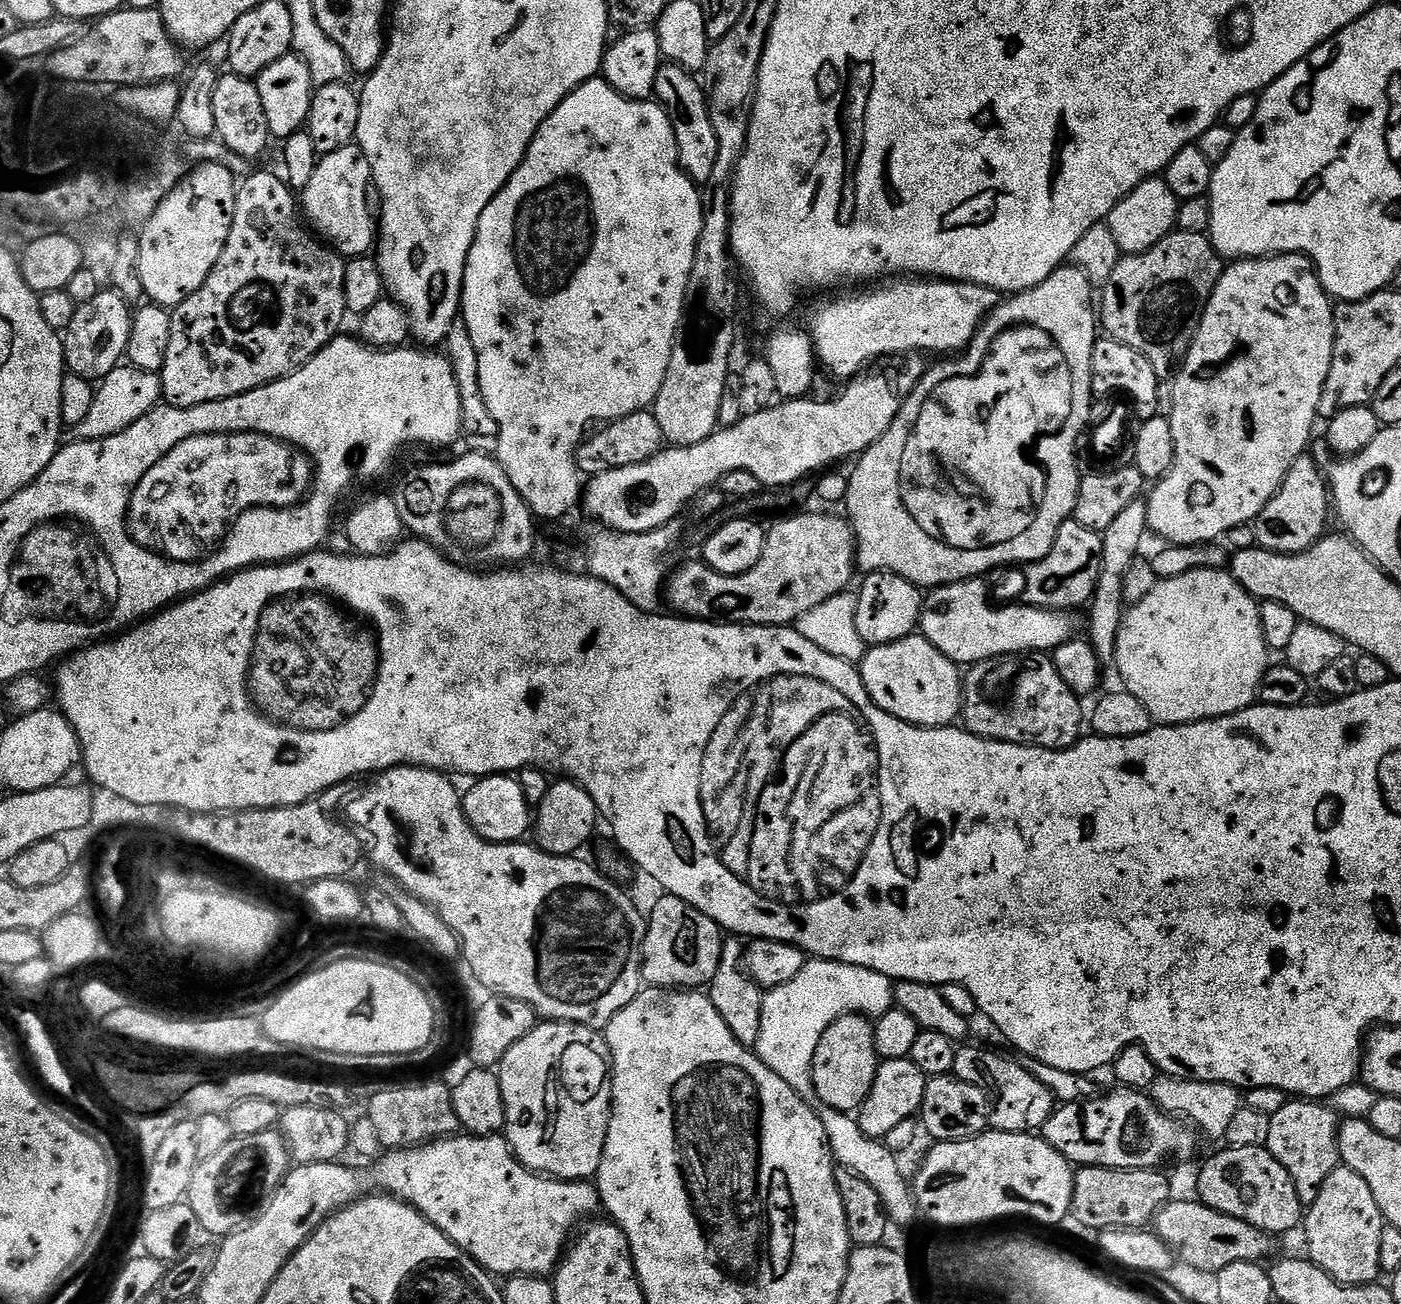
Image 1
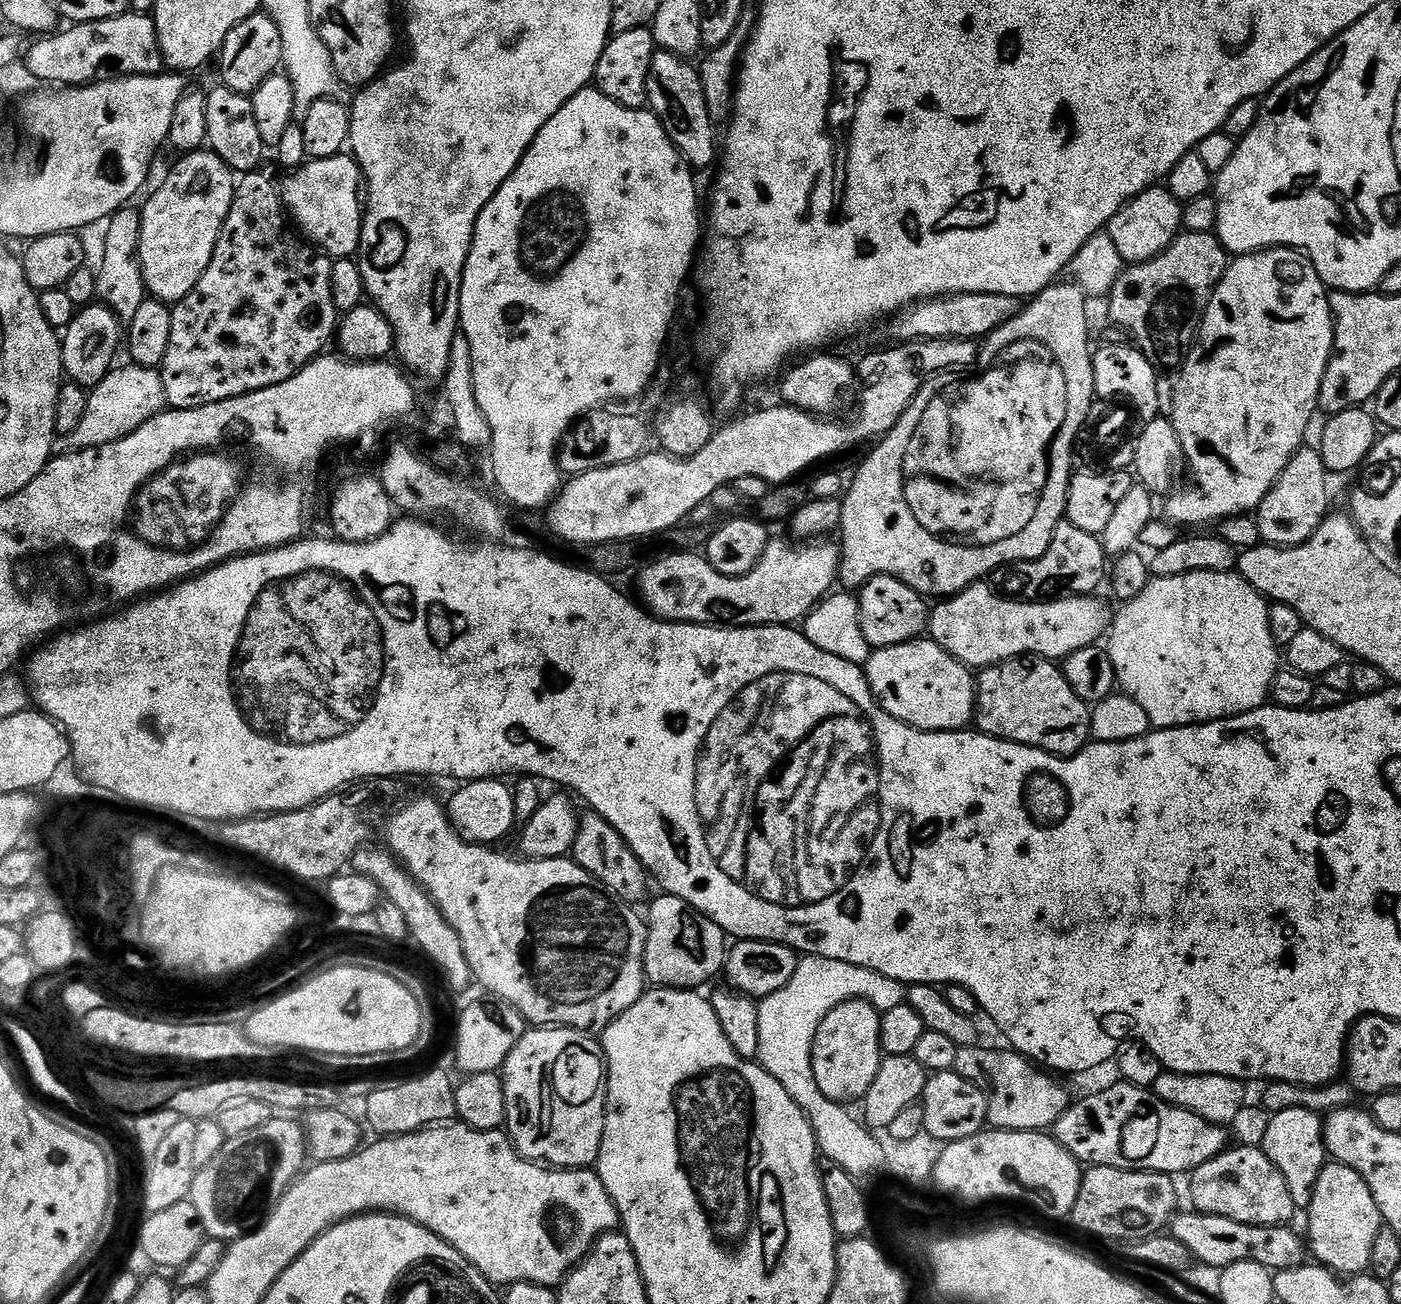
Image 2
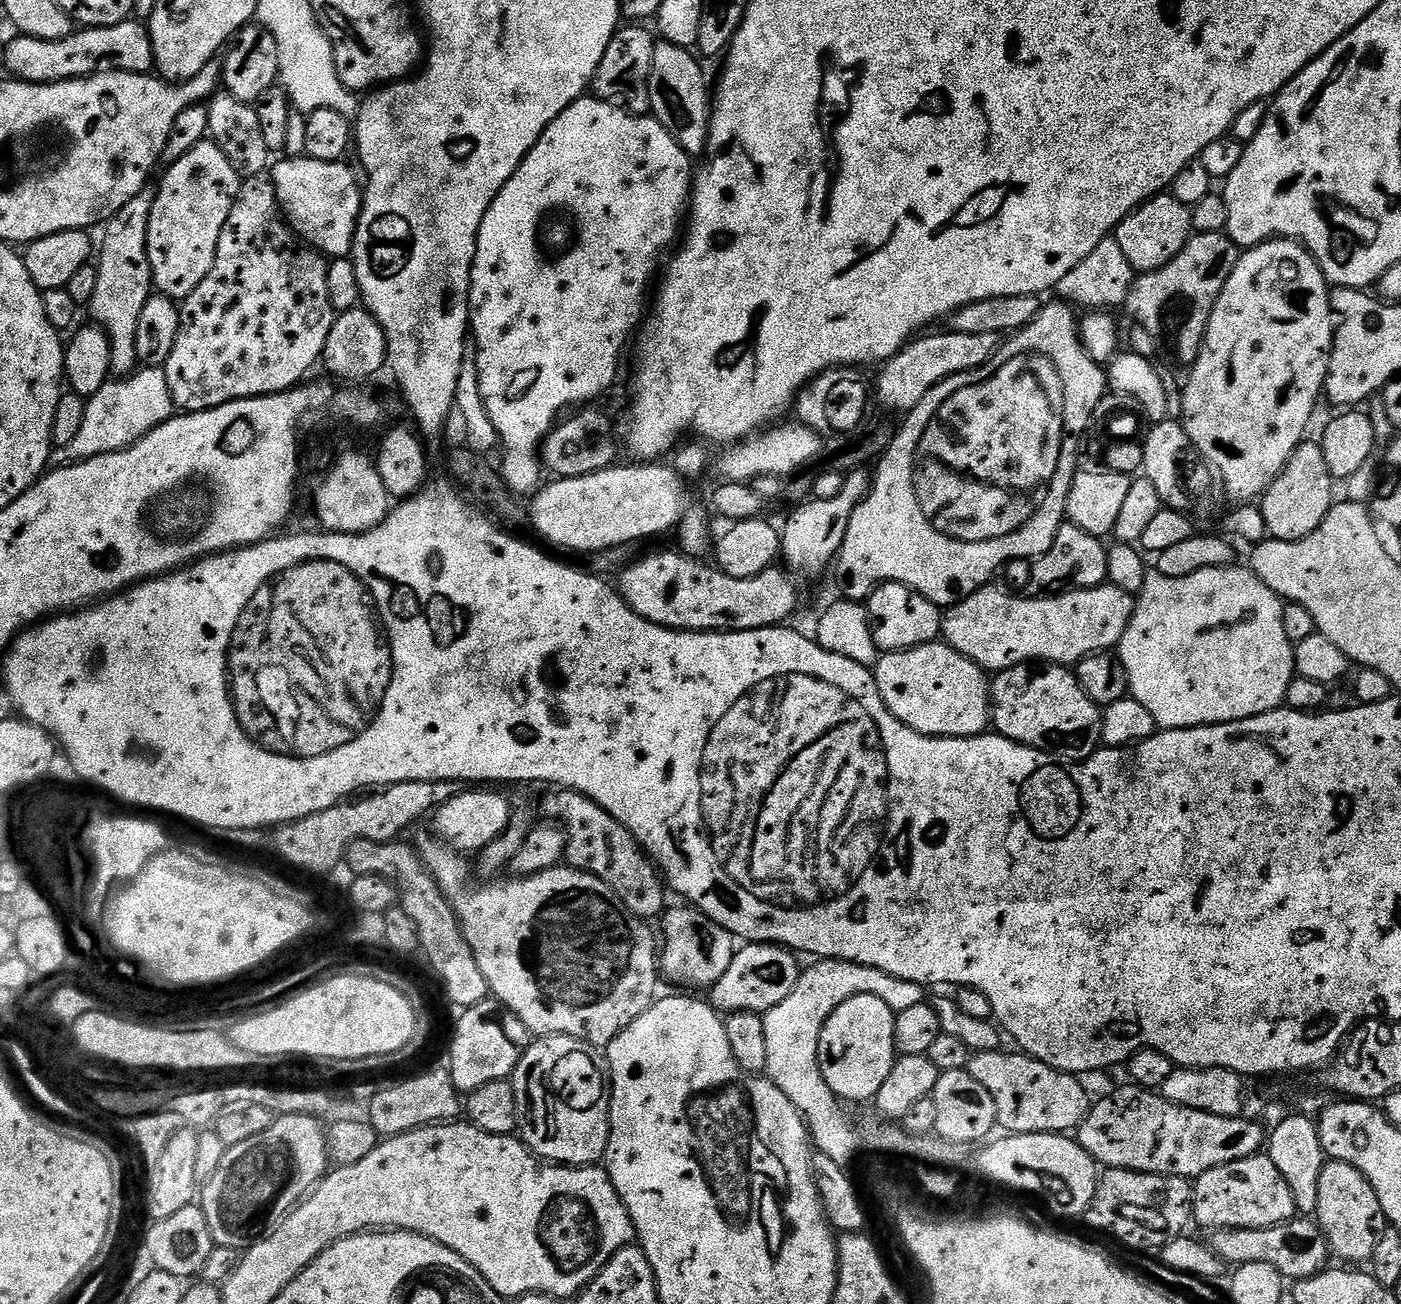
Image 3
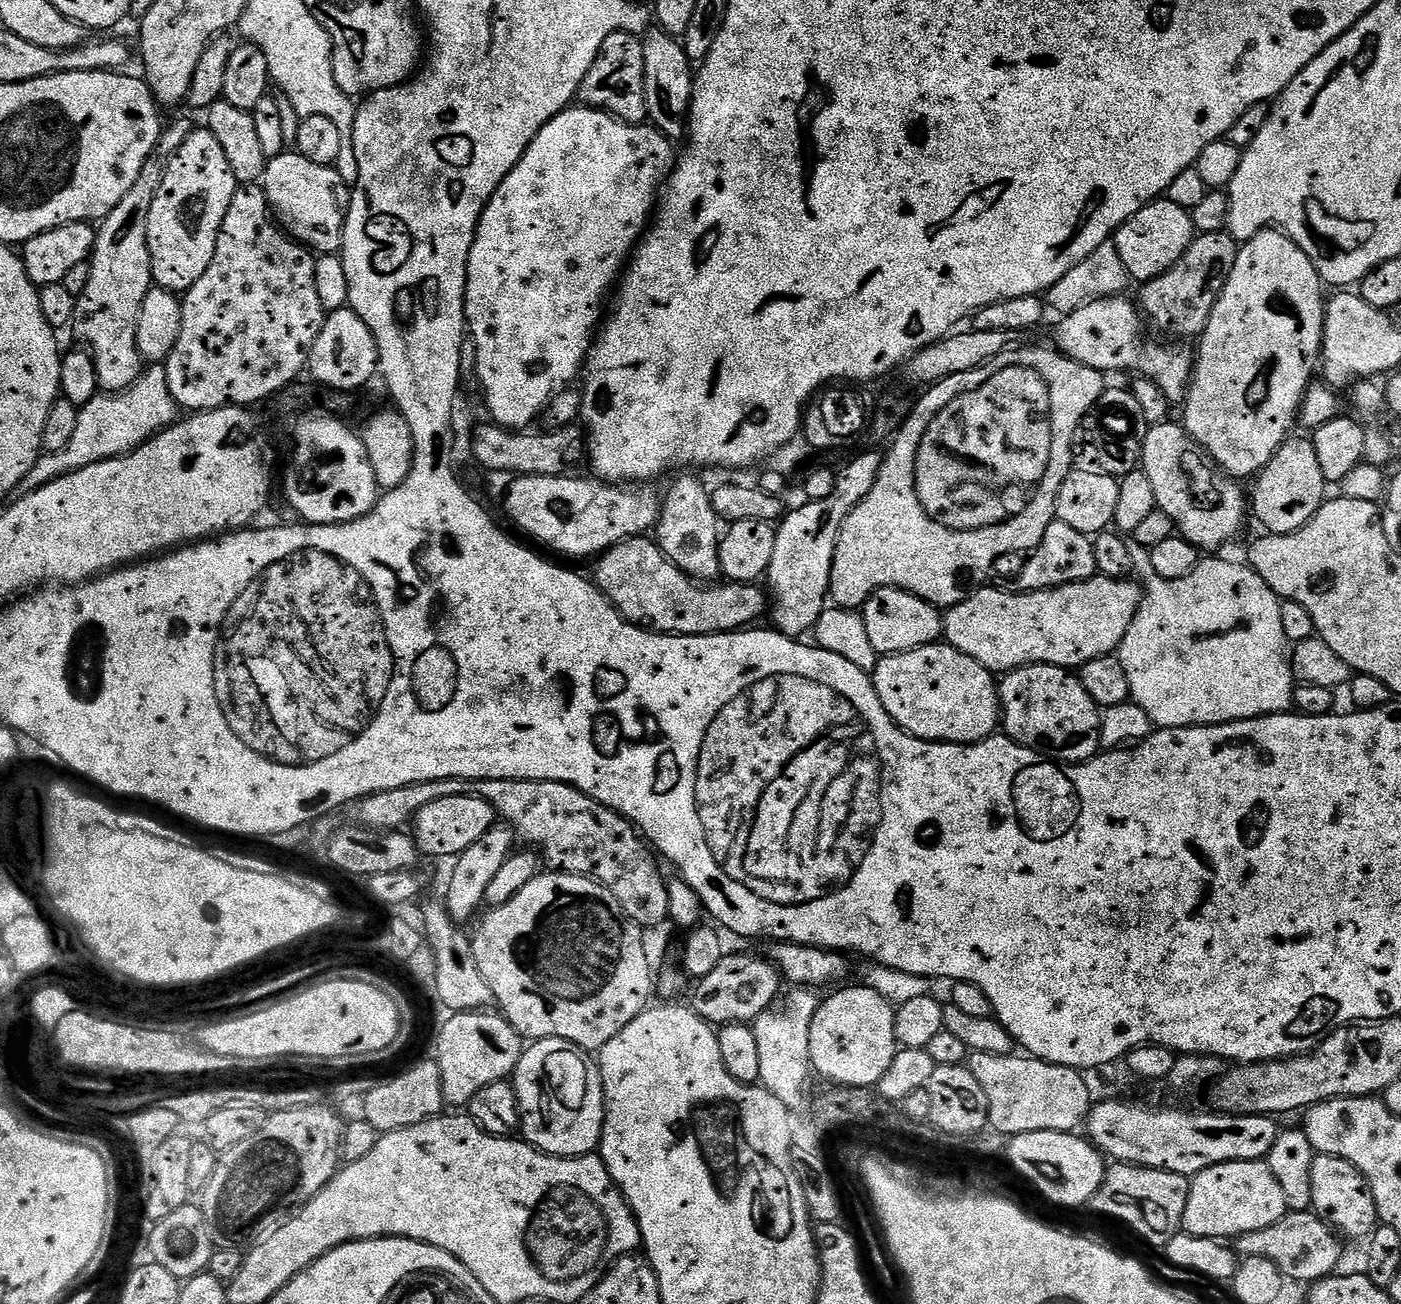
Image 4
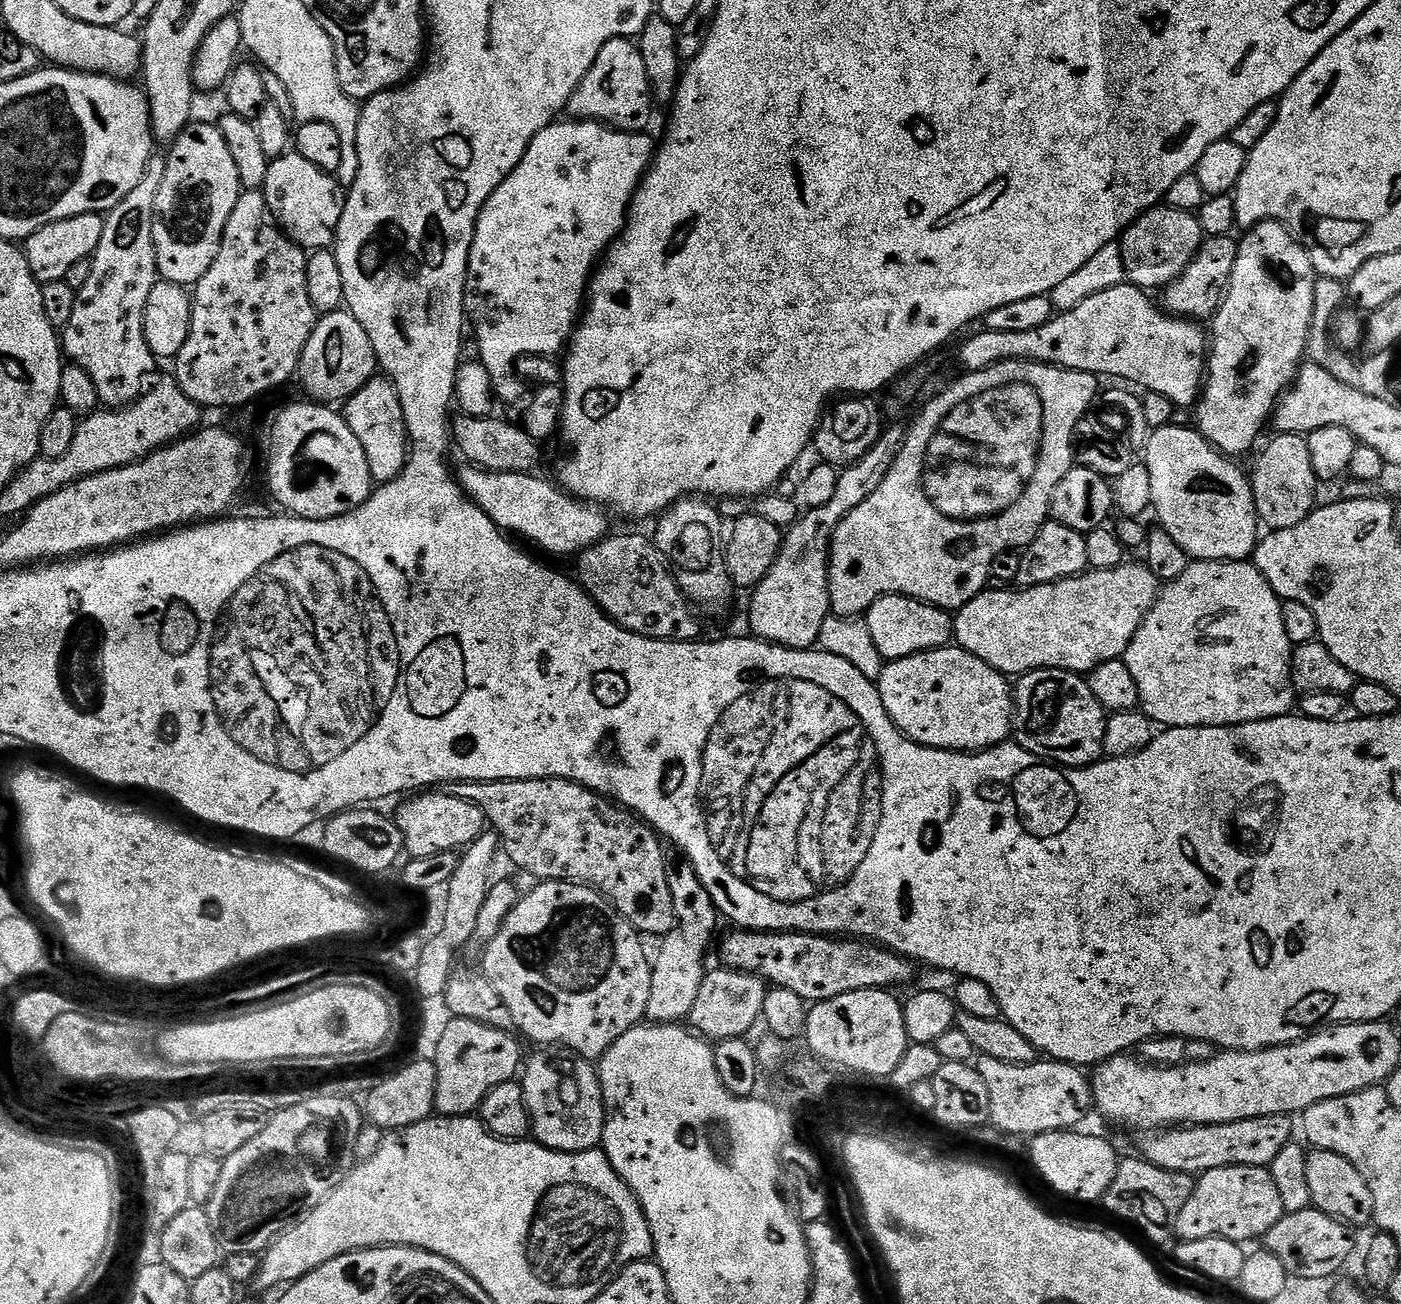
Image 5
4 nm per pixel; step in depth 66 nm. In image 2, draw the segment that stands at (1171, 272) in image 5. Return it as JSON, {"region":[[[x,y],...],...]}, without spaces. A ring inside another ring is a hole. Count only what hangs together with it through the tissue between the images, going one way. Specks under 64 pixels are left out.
{"region":[[[1153,186],[1147,188],[1142,194],[1138,194],[1122,210],[1118,210],[1118,214],[1114,214],[1106,231],[1110,238],[1114,238],[1114,246],[1118,246],[1118,254],[1122,254],[1125,265],[1131,266],[1152,260],[1158,254],[1165,252],[1176,241],[1183,226],[1184,204],[1178,198],[1174,198],[1174,194],[1170,194],[1167,187]]]}

